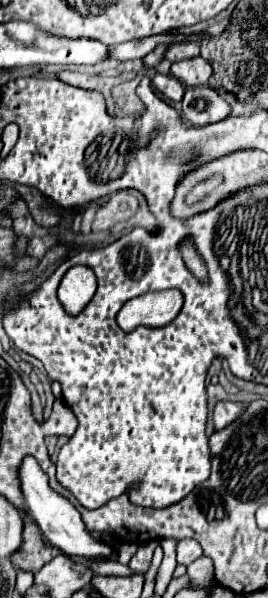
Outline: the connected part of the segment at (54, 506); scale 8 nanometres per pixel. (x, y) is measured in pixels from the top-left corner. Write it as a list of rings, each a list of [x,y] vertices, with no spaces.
[[[27,456],[23,460],[19,476],[21,476],[21,490],[23,490],[23,496],[27,500],[31,518],[37,522],[37,526],[41,528],[45,538],[57,550],[61,550],[67,556],[79,556],[85,560],[109,560],[109,558],[117,556],[117,550],[111,544],[95,540],[91,536],[91,532],[85,528],[85,524],[81,520],[81,514],[77,512],[77,508],[69,500],[65,500],[63,496],[59,496],[55,490],[49,488],[49,478],[41,470],[41,466],[37,464],[37,460],[33,456]]]

